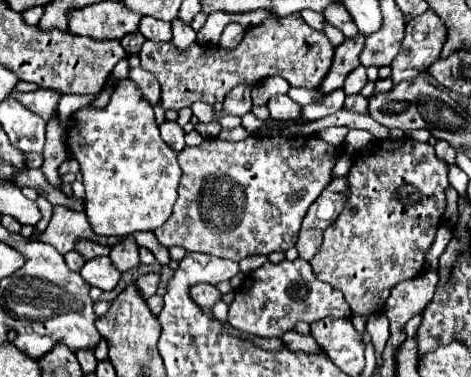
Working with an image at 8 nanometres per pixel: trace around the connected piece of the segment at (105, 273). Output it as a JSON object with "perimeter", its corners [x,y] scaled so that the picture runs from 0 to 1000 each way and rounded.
{"perimeter":[[[208,679],[200,690],[187,690],[170,711],[170,732],[191,759],[204,759],[212,769],[238,769],[251,753],[259,727],[242,711],[242,700],[229,690],[229,679]]]}

